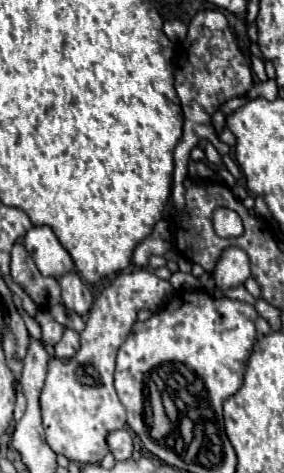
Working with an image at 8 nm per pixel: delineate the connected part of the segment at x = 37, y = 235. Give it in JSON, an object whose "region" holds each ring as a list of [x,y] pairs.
{"region":[[[31,227],[23,237],[23,245],[31,257],[35,257],[35,265],[45,277],[59,279],[65,273],[75,271],[71,255],[49,227]]]}

